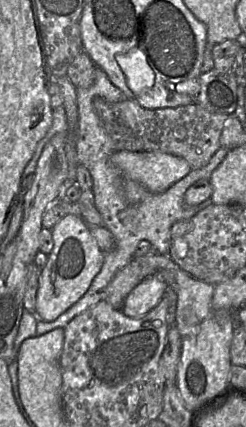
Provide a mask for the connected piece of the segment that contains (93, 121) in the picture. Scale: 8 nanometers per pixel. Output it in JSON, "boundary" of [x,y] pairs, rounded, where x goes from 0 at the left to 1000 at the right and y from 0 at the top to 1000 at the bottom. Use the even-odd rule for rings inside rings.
{"boundary":[[[394,155],[378,199],[362,206],[313,206],[321,288],[313,372],[325,384],[358,396],[374,415],[386,482],[415,508],[423,532],[455,546],[467,560],[467,578],[455,588],[423,593],[423,614],[407,637],[317,707],[211,754],[171,749],[150,754],[150,787],[187,782],[228,768],[264,768],[305,740],[427,703],[435,667],[472,639],[541,607],[545,588],[569,564],[598,562],[618,569],[646,597],[687,593],[699,527],[720,518],[764,515],[809,496],[805,480],[760,482],[752,478],[748,457],[756,445],[809,422],[854,422],[862,403],[911,375],[935,351],[894,344],[837,389],[776,398],[748,417],[707,429],[675,447],[618,452],[565,429],[524,419],[451,379],[451,363],[472,354],[382,255],[378,234],[390,227],[423,230],[443,239],[492,239],[520,234],[520,230],[488,208],[459,199],[431,171]]]}

